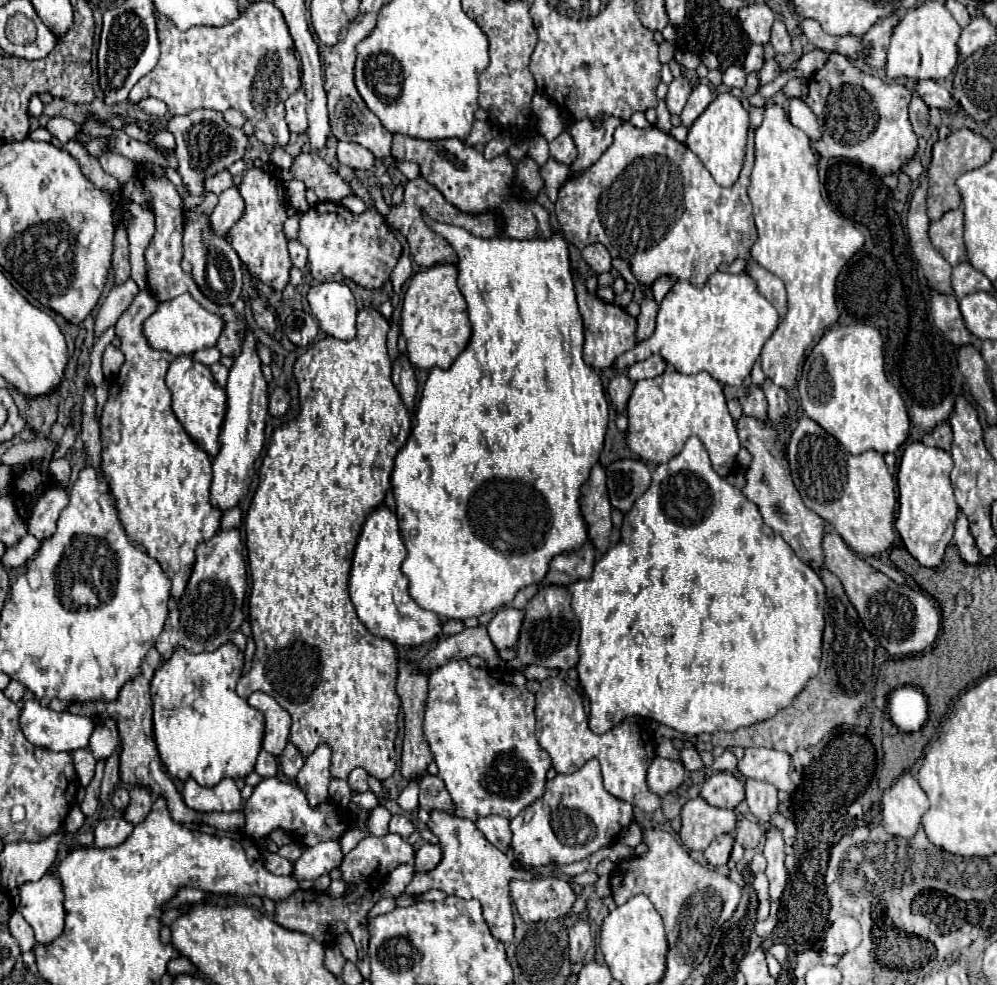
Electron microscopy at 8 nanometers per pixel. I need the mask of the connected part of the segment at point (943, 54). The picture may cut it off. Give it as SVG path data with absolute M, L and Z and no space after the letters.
M926 1L916 9L910 9L898 27L894 29L890 49L888 49L888 63L886 73L890 79L908 77L908 79L934 79L940 81L952 73L958 63L958 39L960 39L960 25L948 13L944 3Z

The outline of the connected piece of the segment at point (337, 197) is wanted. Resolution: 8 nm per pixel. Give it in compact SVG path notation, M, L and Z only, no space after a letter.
M300 153L294 159L290 171L282 171L282 179L300 179L308 189L312 189L320 201L342 201L346 195L352 195L352 187L338 175L338 171L328 165L320 155Z

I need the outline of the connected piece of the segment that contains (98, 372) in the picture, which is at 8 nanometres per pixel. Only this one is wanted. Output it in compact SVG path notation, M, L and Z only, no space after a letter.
M110 327L110 329L106 329L104 333L102 333L102 337L94 343L94 347L92 347L92 365L90 365L88 371L88 377L90 377L90 381L92 381L92 385L100 385L102 383L102 379L104 379L104 373L102 373L102 353L104 353L104 349L112 343L112 339L116 337L116 333L114 333L114 327Z

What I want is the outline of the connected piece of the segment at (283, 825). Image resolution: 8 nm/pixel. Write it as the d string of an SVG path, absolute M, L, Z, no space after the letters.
M276 777L262 779L254 787L252 797L246 801L244 815L246 815L244 833L254 841L260 837L266 837L270 831L280 827L280 829L292 831L292 839L298 841L300 845L316 845L320 841L340 839L344 835L344 831L350 827L350 819L346 815L342 815L342 819L340 819L340 811L334 803L326 801L320 807L312 809L308 805L306 795L300 791L300 787L296 783L290 783L290 781L282 783Z

